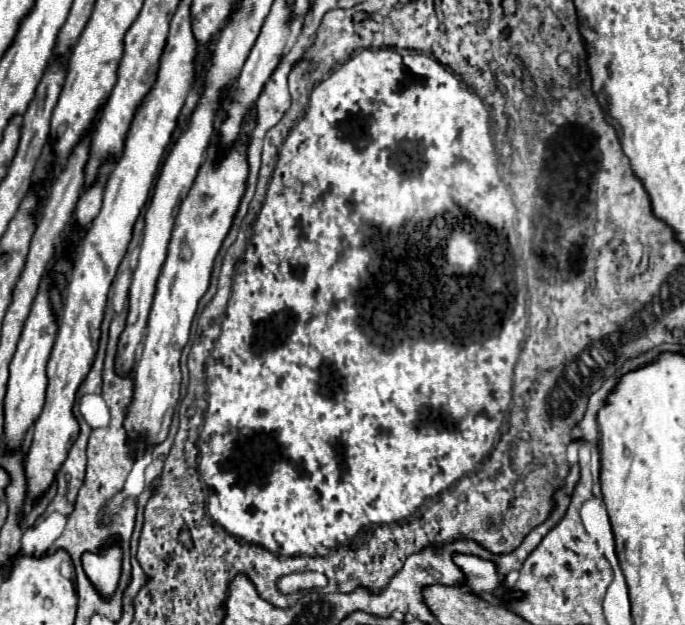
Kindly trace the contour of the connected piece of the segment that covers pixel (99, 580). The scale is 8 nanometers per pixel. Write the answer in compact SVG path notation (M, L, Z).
M117 536L109 546L103 546L99 552L83 552L81 564L95 590L103 598L111 598L117 590L121 576L121 564L123 564L121 538Z

